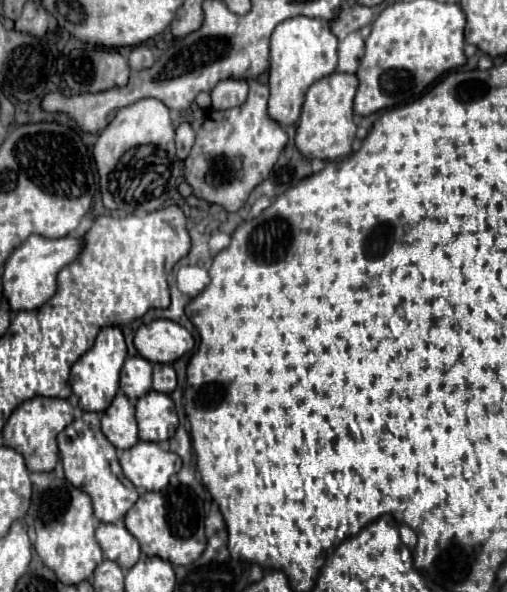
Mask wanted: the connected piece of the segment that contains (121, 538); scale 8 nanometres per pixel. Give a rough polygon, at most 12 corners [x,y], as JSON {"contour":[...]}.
{"contour":[[121,521],[99,523],[103,557],[123,571],[139,561],[139,541]]}

